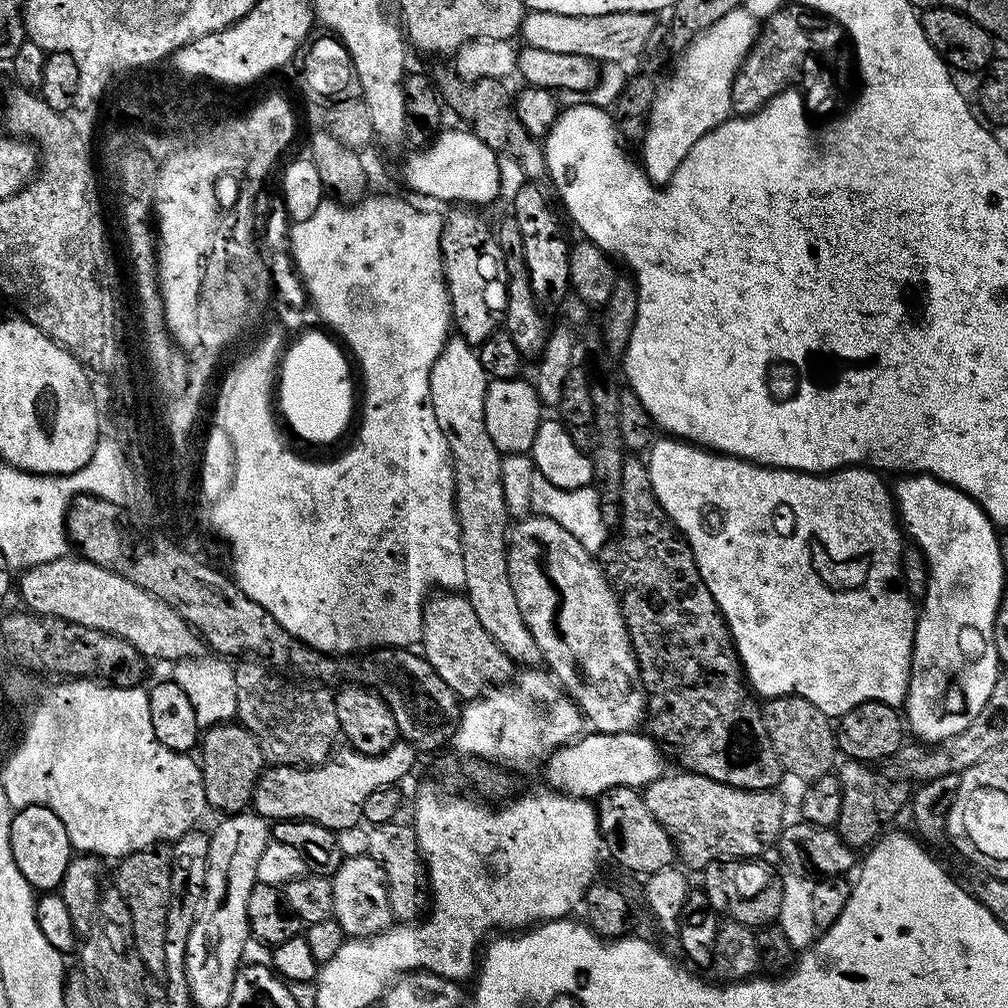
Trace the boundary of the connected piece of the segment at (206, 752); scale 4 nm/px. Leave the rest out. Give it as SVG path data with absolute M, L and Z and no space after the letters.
M237 722L218 724L203 733L199 745L198 763L204 779L204 793L209 805L220 814L240 814L253 803L256 782L262 775L266 761L258 740L250 730Z

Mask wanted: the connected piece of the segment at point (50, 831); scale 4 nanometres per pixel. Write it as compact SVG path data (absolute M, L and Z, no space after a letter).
M37 804L19 809L15 815L12 825L8 828L6 847L14 854L14 862L18 862L22 878L26 878L26 882L32 885L33 889L44 894L59 889L66 868L74 855L72 843L66 834L66 826L58 818L58 814L54 814L54 810Z

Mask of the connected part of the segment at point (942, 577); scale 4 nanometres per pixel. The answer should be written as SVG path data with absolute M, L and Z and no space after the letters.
M908 474L894 484L894 503L902 521L903 531L913 545L923 552L928 563L928 590L922 597L922 607L916 621L916 637L912 647L912 674L908 678L906 697L906 724L921 741L949 740L954 734L966 730L986 706L990 690L1000 676L1002 665L998 650L994 650L994 614L998 602L1006 591L1006 566L1000 553L1000 536L992 519L986 515L962 490L933 476Z

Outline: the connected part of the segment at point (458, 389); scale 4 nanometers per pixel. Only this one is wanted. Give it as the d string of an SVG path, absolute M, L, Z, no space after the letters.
M456 334L444 343L444 348L430 370L428 398L432 401L434 418L438 418L438 426L452 455L452 469L456 479L456 516L460 520L462 558L466 566L463 591L470 606L474 606L474 614L478 614L482 626L486 626L490 638L498 642L502 651L511 656L513 661L520 663L521 660L524 666L536 666L532 664L541 663L540 651L534 642L534 634L530 634L526 622L520 617L518 601L514 598L514 586L510 586L510 496L506 491L504 468L500 465L502 454L494 446L484 421L484 399L489 379L477 349Z

